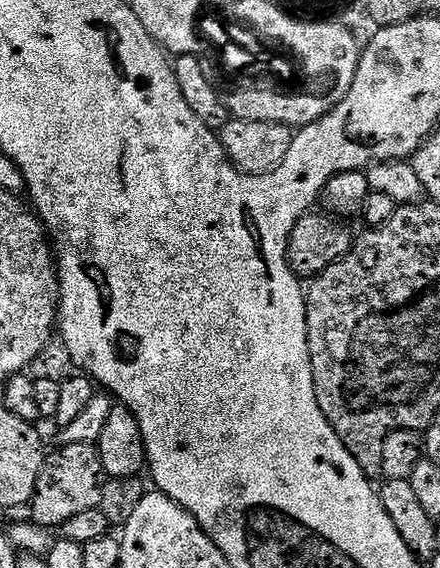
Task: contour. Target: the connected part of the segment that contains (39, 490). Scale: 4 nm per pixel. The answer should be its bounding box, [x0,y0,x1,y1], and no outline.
[28,442,104,529]

